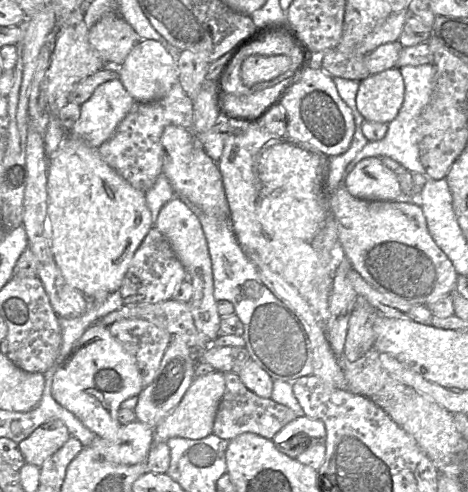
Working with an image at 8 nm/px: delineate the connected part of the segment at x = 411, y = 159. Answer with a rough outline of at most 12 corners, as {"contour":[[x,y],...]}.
{"contour":[[432,64],[399,69],[405,93],[381,140],[347,165],[387,156],[428,178],[419,159],[418,124],[430,102]]}

